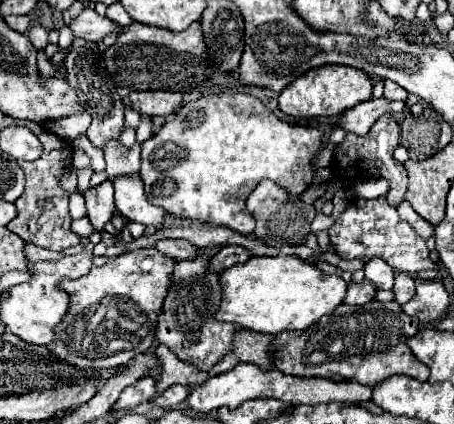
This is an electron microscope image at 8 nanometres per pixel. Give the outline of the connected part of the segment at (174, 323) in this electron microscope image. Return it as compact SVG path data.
M200 249L194 261L176 263L172 275L172 287L168 289L168 295L164 299L164 307L158 317L158 329L156 329L156 337L160 343L166 343L166 347L174 351L180 361L188 361L200 371L210 371L214 363L218 363L224 355L232 351L236 331L234 323L222 323L212 317L220 303L220 287L218 287L218 275L208 271L208 259L216 251L218 249L206 249L206 251Z

